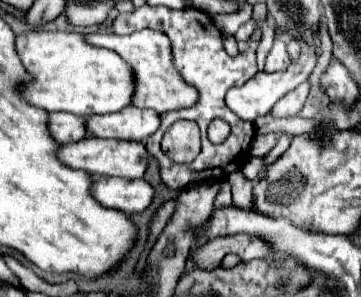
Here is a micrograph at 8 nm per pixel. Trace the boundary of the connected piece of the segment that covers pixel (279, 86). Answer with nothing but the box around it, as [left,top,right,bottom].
[225,47,317,123]

